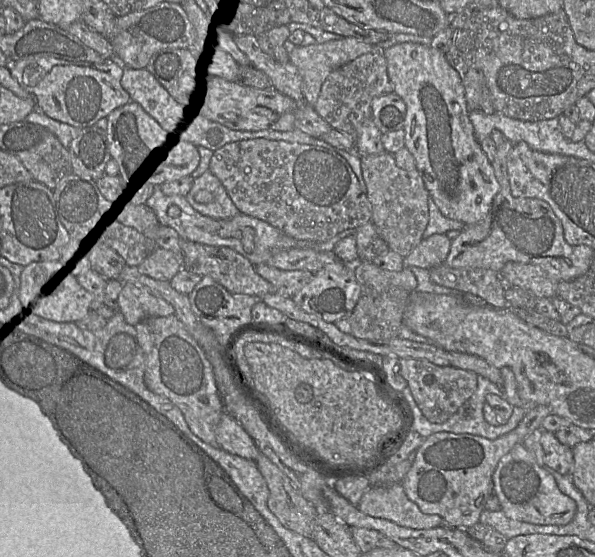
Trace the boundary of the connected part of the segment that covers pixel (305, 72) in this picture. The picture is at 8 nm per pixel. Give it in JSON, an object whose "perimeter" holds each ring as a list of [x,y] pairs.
{"perimeter":[[[353,37],[295,46],[289,53],[289,61],[300,73],[305,101],[314,106],[328,75],[338,67],[369,52],[372,47],[372,44]]]}

